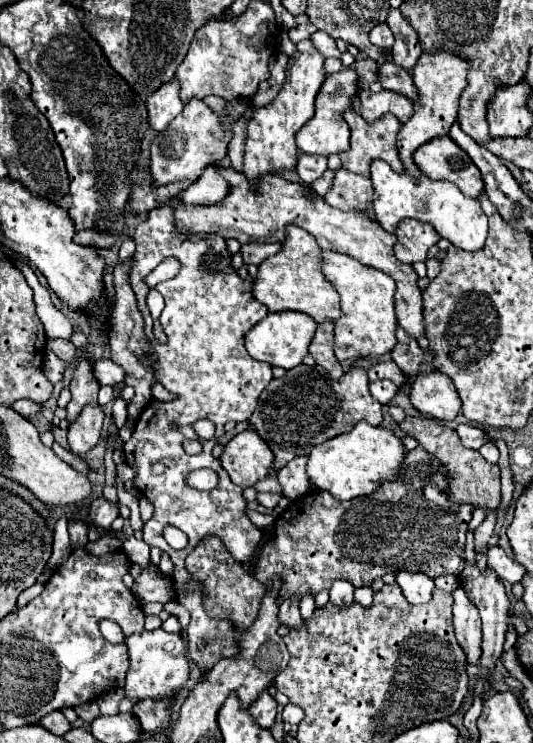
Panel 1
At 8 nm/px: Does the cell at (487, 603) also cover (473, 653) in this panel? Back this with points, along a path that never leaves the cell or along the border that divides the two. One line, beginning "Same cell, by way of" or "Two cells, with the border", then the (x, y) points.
Two cells, with the border (460, 583), (469, 594), (470, 600), (478, 607), (479, 617), (481, 618), (483, 638), (480, 659)

